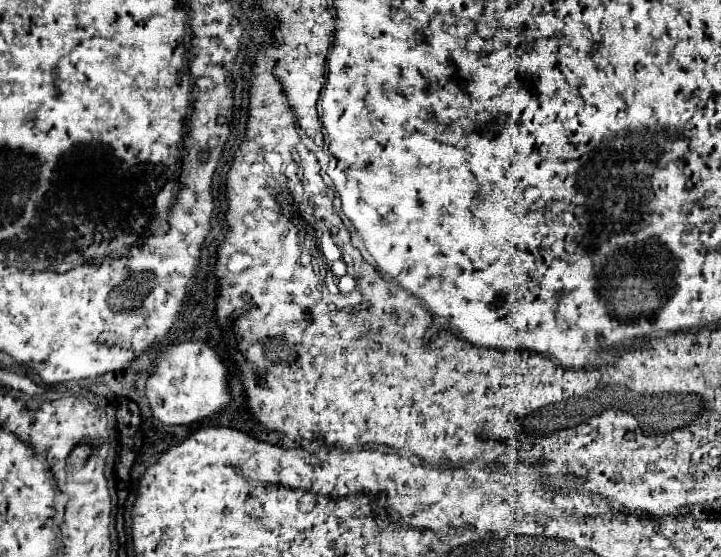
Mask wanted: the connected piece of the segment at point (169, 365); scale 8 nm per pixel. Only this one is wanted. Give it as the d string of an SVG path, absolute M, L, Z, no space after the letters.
M188 341L168 347L148 377L144 393L152 415L164 425L190 425L210 417L230 401L226 367L220 357L202 341Z

